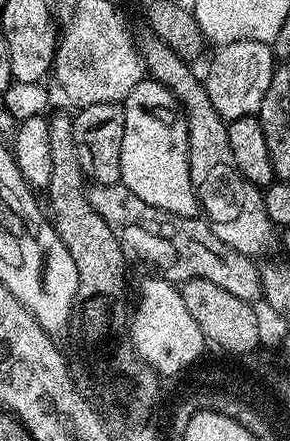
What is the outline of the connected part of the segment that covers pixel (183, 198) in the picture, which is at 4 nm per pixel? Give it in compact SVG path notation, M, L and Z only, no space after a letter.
M143 80L132 88L124 103L124 144L120 148L121 185L127 186L144 204L152 204L152 208L160 208L169 214L185 218L199 217L198 197L192 188L190 179L190 161L188 160L188 128L186 116L178 105L172 91L164 88L159 82Z

